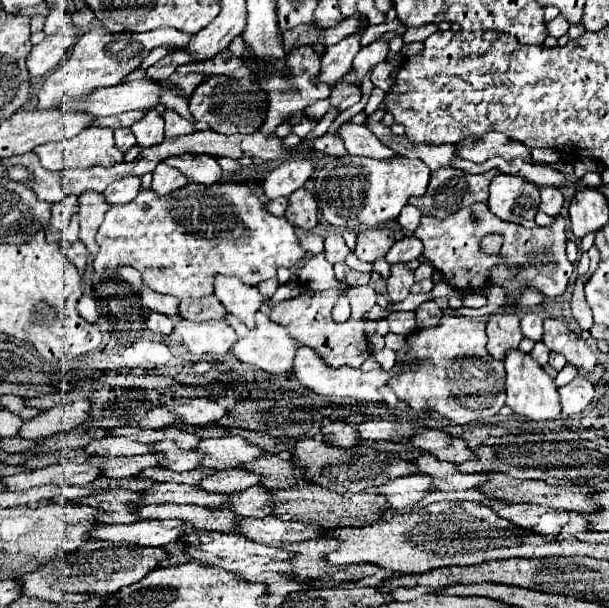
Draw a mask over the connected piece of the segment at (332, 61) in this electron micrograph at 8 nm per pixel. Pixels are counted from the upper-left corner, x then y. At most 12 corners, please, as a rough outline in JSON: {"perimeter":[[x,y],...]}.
{"perimeter":[[362,23],[354,35],[326,47],[320,79],[334,85],[362,49]]}

